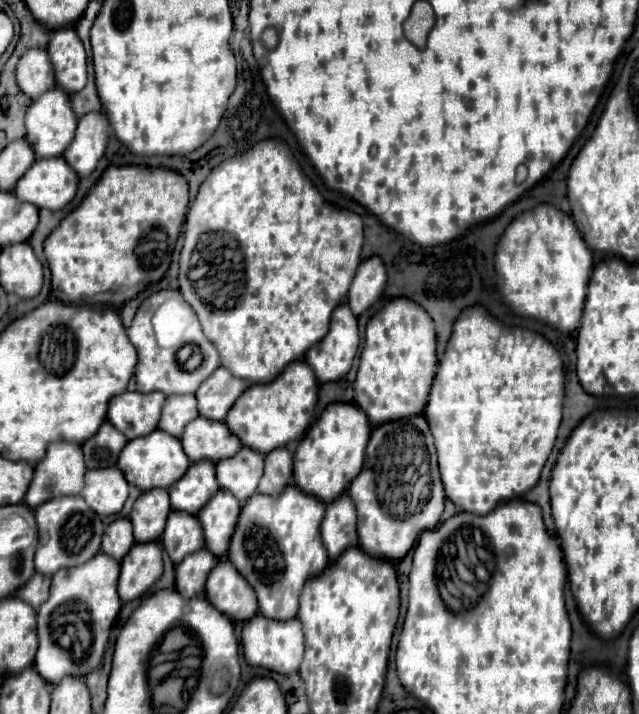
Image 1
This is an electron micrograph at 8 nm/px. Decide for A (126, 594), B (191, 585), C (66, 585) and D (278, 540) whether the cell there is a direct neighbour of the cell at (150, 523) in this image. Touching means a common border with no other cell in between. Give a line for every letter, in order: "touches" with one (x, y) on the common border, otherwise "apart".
A: touches (147, 542)
B: apart
C: apart
D: apart

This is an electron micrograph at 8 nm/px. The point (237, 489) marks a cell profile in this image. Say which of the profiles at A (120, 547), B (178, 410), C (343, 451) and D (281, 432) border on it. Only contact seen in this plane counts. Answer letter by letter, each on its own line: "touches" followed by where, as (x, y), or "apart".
A: apart
B: apart
C: apart
D: touches (254, 450)

